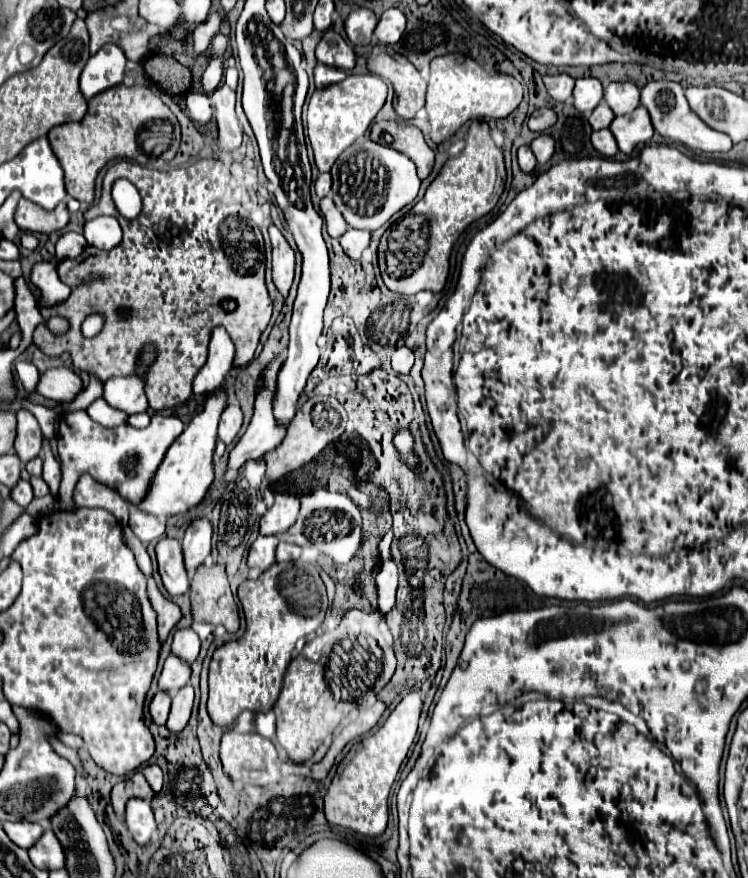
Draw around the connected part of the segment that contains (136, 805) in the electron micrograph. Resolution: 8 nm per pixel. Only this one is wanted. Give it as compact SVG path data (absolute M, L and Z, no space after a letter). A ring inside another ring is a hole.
M130 800L126 804L126 824L138 844L148 844L152 832L156 830L156 820L148 800Z

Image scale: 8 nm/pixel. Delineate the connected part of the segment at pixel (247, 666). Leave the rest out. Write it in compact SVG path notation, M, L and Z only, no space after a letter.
M302 560L274 562L256 580L240 584L238 598L246 616L246 632L238 640L220 646L210 662L208 714L218 726L232 726L244 710L272 710L296 642L316 632L328 608L326 586L318 570Z

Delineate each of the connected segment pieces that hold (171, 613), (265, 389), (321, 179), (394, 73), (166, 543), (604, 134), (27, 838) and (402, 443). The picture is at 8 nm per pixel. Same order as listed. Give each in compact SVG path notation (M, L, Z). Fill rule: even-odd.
M152 576L148 578L148 594L150 594L154 610L158 612L158 634L160 634L160 640L164 642L180 620L180 606L160 592L160 588Z
M282 356L274 358L264 370L262 370L262 378L266 378L266 386L262 386L262 390L256 392L256 402L254 402L254 416L250 420L248 430L244 432L244 436L240 438L240 442L234 446L234 450L230 452L230 460L228 460L228 478L234 478L238 468L246 462L246 460L256 460L260 456L264 456L266 452L274 450L286 434L286 426L282 426L282 422L278 422L278 418L274 418L274 388L278 384L278 370L282 368Z
M326 172L326 174L320 174L320 176L318 176L318 180L316 180L316 184L314 184L314 190L316 190L318 198L328 196L328 194L330 194L330 186L332 186L330 174L328 174L328 172Z
M378 44L368 56L368 70L390 80L394 88L394 110L400 118L410 120L424 106L426 82L412 62L396 54L390 46Z
M162 538L156 544L156 558L158 558L158 570L162 576L164 588L170 592L170 596L186 594L190 580L182 562L180 542L174 538Z
M608 128L604 130L598 130L598 132L592 132L592 144L594 148L604 154L604 156L614 156L618 152L618 144L614 140L614 136L610 134Z
M4 822L4 830L10 836L10 840L20 848L34 846L34 842L38 842L38 838L44 832L42 826L34 822Z
M400 430L398 436L394 438L394 444L402 456L402 460L410 466L410 468L416 468L418 466L418 458L412 454L412 436L408 434L408 430Z

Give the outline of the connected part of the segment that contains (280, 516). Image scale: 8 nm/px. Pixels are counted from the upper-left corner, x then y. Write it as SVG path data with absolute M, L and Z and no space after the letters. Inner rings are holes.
M278 494L274 506L260 518L260 534L282 534L298 518L300 500L292 494Z

